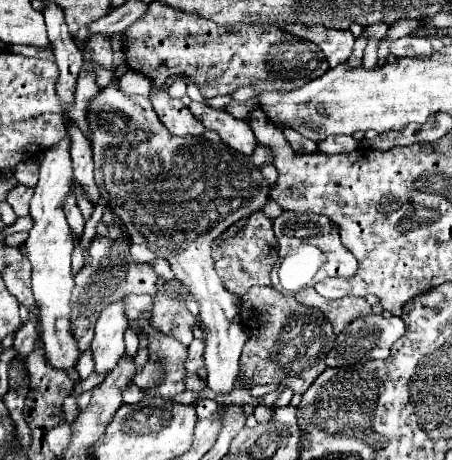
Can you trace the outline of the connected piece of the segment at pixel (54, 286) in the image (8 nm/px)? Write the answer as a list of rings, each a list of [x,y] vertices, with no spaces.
[[[64,135],[54,147],[46,149],[40,157],[40,179],[30,201],[30,217],[34,227],[26,239],[28,259],[32,263],[32,295],[40,307],[40,331],[42,331],[42,351],[46,363],[60,371],[70,371],[80,359],[78,341],[72,333],[70,323],[70,295],[74,289],[74,273],[70,265],[70,255],[74,249],[70,227],[62,211],[66,193],[72,187],[72,159],[70,159],[70,135]]]

